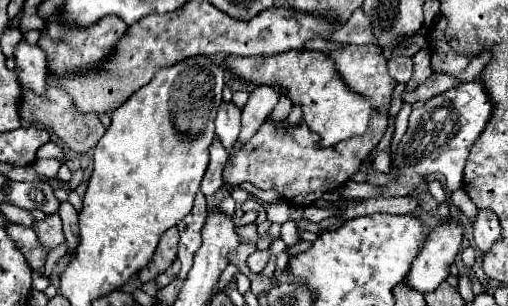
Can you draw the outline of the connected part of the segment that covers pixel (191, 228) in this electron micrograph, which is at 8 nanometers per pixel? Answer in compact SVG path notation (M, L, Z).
M197 193L195 197L195 205L191 209L191 213L179 221L179 261L181 261L181 271L179 271L179 279L185 279L191 265L193 265L193 255L201 245L201 229L205 225L207 219L207 205L205 205L205 195Z

